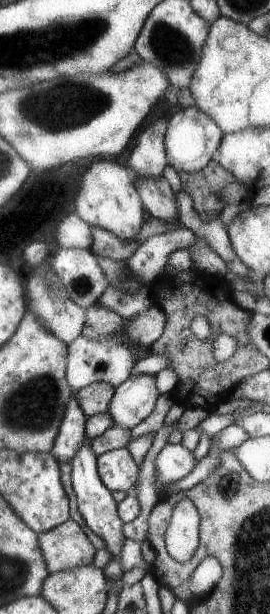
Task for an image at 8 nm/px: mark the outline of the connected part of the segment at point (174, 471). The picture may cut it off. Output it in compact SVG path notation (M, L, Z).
M166 444L155 461L158 478L162 482L182 479L189 475L197 465L196 455L181 444Z

